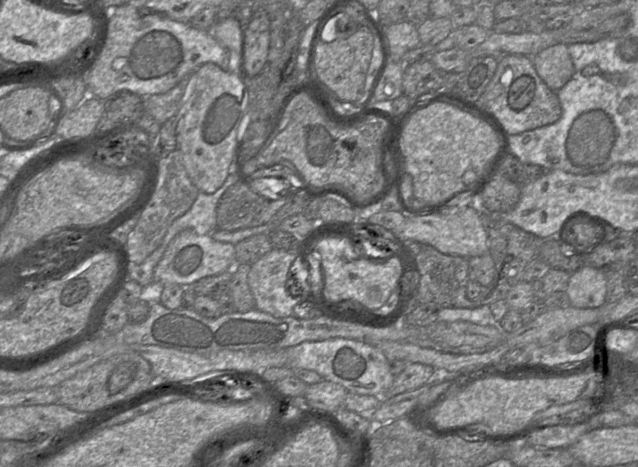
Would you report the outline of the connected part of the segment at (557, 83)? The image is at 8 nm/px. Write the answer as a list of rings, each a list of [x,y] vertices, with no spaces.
[[[563,43],[544,49],[533,56],[532,61],[539,77],[555,92],[561,89],[574,74],[568,45]]]

